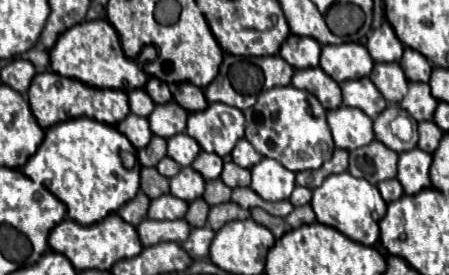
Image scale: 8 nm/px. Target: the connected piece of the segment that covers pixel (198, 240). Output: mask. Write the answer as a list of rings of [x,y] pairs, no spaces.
[[[208,225],[206,227],[194,227],[190,231],[190,237],[182,243],[182,247],[188,251],[188,255],[192,255],[192,259],[206,257],[208,247],[212,243],[212,235],[214,235],[214,231]]]

